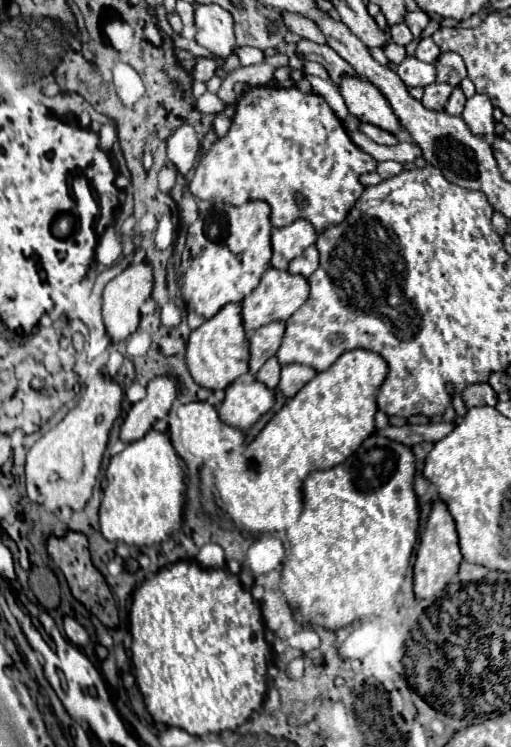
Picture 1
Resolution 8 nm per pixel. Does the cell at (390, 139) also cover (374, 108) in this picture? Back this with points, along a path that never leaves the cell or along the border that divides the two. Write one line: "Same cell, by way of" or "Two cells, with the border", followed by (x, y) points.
Two cells, with the border (359, 122), (376, 125), (376, 127), (381, 127), (382, 129), (389, 131), (390, 133), (398, 134)

